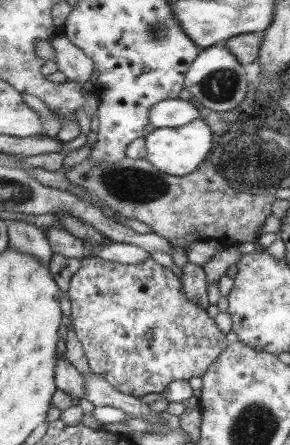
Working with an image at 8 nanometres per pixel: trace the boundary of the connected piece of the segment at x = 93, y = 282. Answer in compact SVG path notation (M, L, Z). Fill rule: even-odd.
M87 255L81 259L80 267L72 274L67 291L70 301L69 319L72 320L71 326L76 334L76 338L78 338L78 342L82 344L84 357L88 360L88 368L90 368L90 371L95 375L104 375L104 380L113 389L116 389L116 391L123 395L138 398L138 396L144 396L150 393L160 394L174 381L187 381L190 377L202 378L202 373L209 370L214 359L217 359L218 355L220 355L228 345L224 333L216 329L214 321L206 315L206 311L202 308L198 308L194 303L188 301L187 297L184 297L184 293L180 291L178 277L172 275L168 269L164 269L164 266L156 263L150 257L136 264L122 265L116 261L102 260L96 255Z

